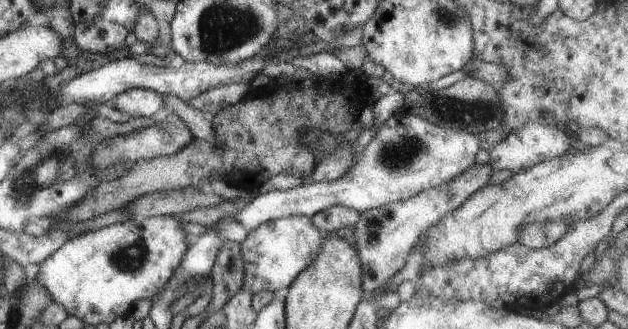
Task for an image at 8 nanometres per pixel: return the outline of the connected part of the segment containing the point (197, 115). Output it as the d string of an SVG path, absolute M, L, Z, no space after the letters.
M162 95L162 105L164 109L182 119L182 123L186 125L192 138L201 139L212 143L214 147L218 145L212 133L211 122L208 116L205 116L197 107L178 99L178 97L170 97L170 95Z

